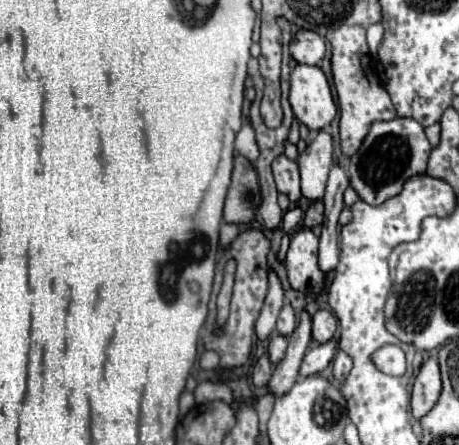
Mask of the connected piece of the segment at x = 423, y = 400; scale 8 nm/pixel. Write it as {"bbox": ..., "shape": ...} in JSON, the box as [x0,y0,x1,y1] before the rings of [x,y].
{"bbox":[411,358,441,420],"shape":[[[429,358],[421,366],[411,390],[411,408],[413,408],[415,420],[421,420],[435,406],[439,394],[441,394],[439,364],[435,358]]]}

